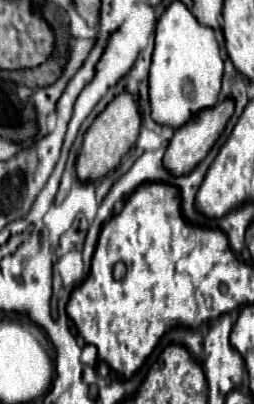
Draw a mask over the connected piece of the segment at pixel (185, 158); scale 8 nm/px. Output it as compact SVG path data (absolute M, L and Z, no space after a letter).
M225 98L223 102L215 104L213 108L199 110L185 126L177 128L175 136L171 138L171 142L167 146L167 152L165 152L165 168L171 170L175 176L181 176L181 174L187 174L189 170L193 170L197 166L197 162L201 162L207 156L207 152L213 148L213 144L217 142L217 138L225 130L233 110L235 110L235 100Z

